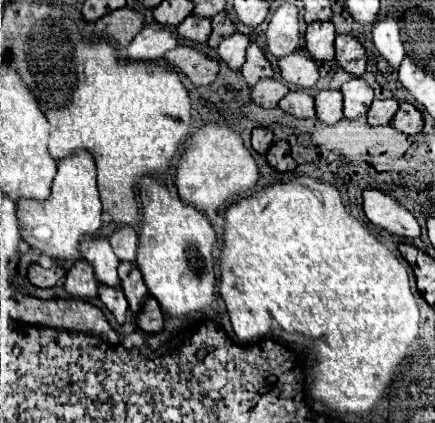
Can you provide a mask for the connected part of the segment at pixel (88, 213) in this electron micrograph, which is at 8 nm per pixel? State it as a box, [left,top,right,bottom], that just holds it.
[16,149,102,259]

